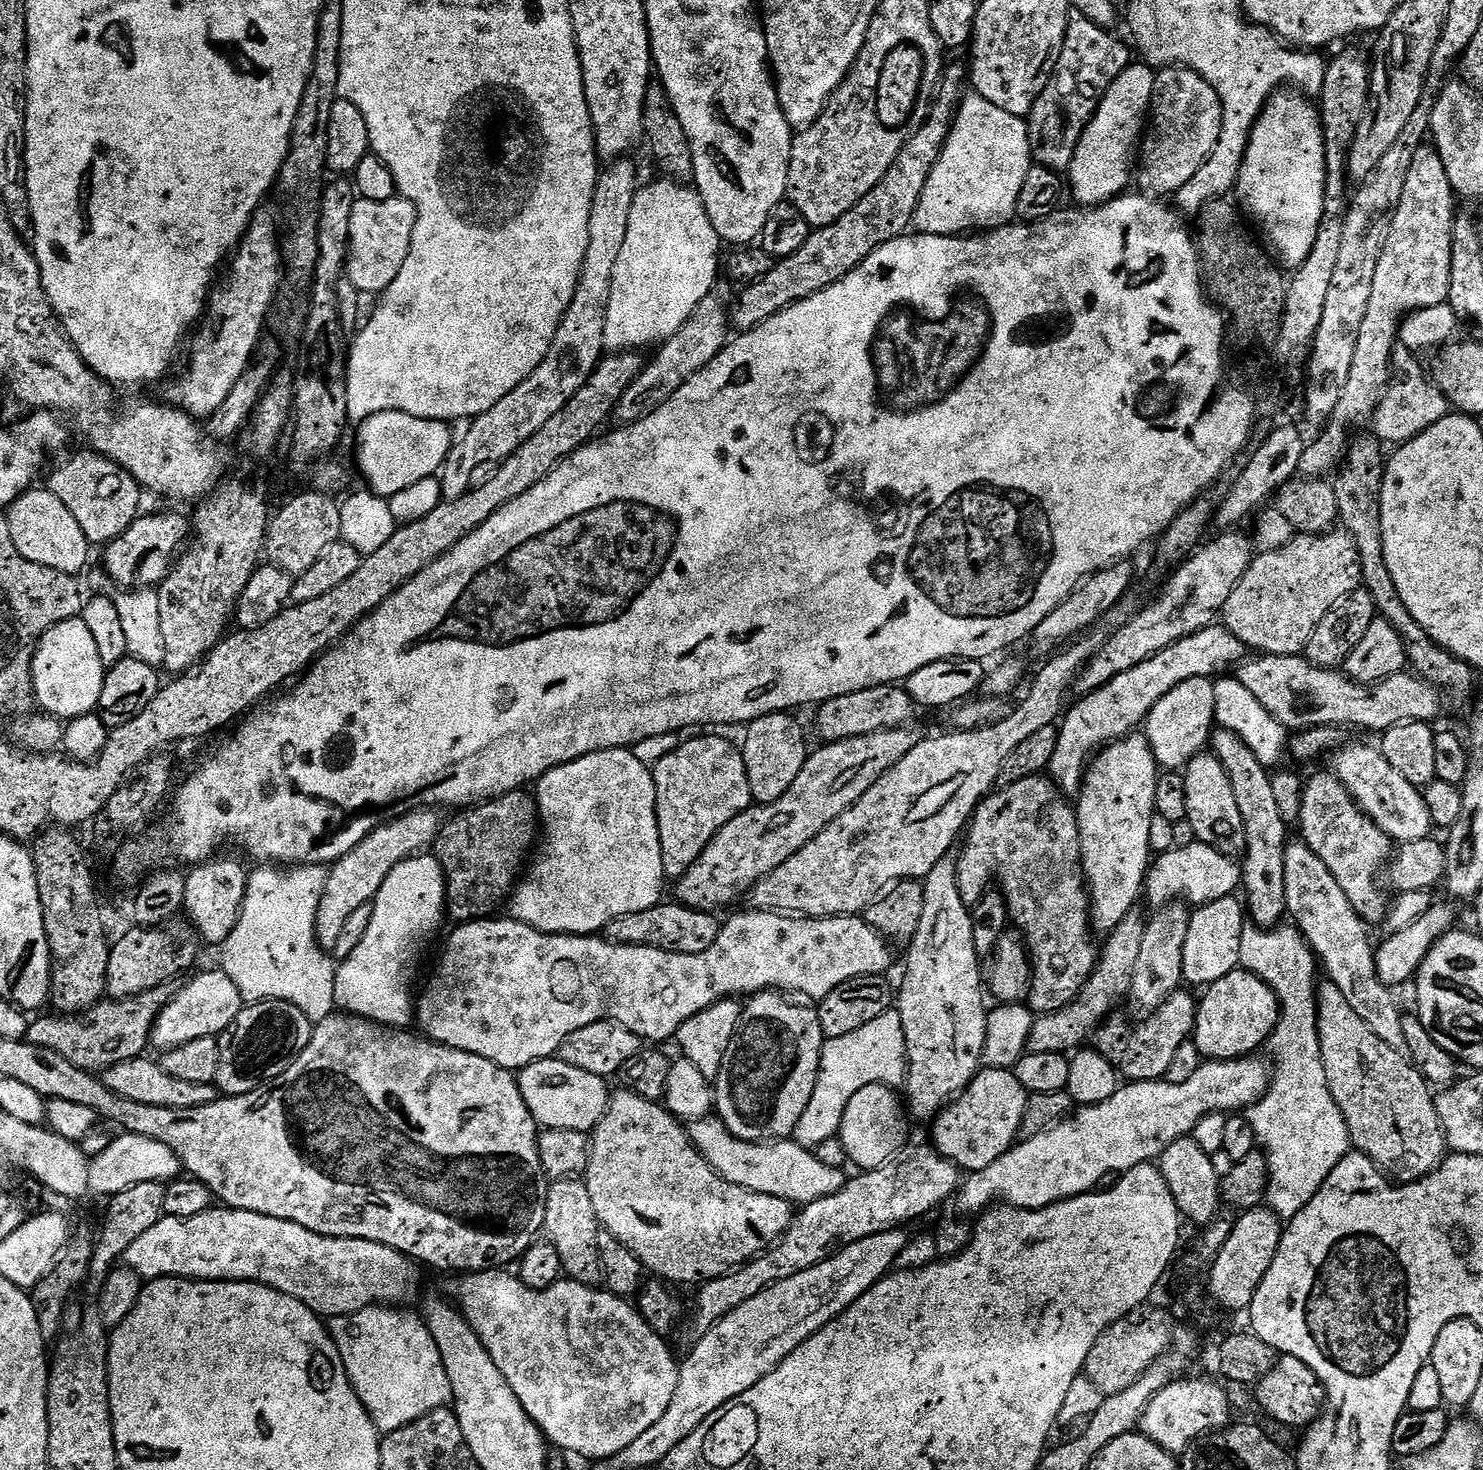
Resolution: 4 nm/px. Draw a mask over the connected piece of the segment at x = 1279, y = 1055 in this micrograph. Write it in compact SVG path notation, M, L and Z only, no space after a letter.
M1245 926L1242 930L1242 950L1240 951L1240 968L1246 972L1253 972L1258 978L1262 978L1276 992L1276 997L1280 1000L1280 1021L1272 1036L1268 1039L1266 1045L1267 1051L1272 1051L1271 1059L1277 1060L1274 1064L1274 1075L1271 1077L1268 1092L1261 1100L1256 1101L1251 1108L1247 1109L1246 1115L1250 1126L1254 1126L1254 1134L1256 1135L1256 1143L1266 1153L1268 1158L1268 1195L1266 1197L1267 1207L1271 1208L1277 1216L1281 1218L1291 1218L1299 1214L1310 1202L1310 1198L1314 1198L1314 1194L1318 1194L1318 1190L1322 1190L1322 1182L1326 1182L1326 1178L1330 1178L1330 1172L1334 1170L1334 1166L1338 1166L1338 1162L1342 1162L1342 1158L1347 1156L1352 1148L1352 1139L1348 1137L1348 1127L1346 1126L1346 1118L1342 1114L1342 1110L1338 1110L1338 1102L1334 1102L1334 1094L1330 1094L1330 1086L1326 1082L1326 1066L1322 1066L1322 1046L1318 1038L1318 1014L1316 1013L1316 990L1318 987L1318 979L1316 980L1316 966L1318 970L1318 957L1312 951L1312 947L1308 945L1308 939L1303 936L1299 928L1295 926L1277 926L1275 928L1257 928L1255 926Z

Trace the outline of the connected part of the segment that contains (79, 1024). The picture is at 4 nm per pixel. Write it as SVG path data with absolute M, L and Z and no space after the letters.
M169 982L125 1000L105 998L82 1014L51 1014L41 1020L33 1019L26 1039L34 1046L62 1054L62 1058L66 1058L66 1062L74 1062L76 1068L102 1074L110 1066L139 1060L147 1053L144 1051L149 1051L152 1028L164 1007L176 997L177 991L177 985Z

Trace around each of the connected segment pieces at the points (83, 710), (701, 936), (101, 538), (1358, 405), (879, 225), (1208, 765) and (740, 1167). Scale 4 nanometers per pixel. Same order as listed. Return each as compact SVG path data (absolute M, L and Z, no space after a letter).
M82 618L62 622L51 628L36 645L36 653L32 659L32 685L37 705L47 715L55 716L64 722L79 716L93 715L100 707L105 671L102 658L98 654L98 645L94 643L94 634L90 634L86 622Z
M661 902L650 906L650 910L626 914L610 922L606 929L607 939L618 944L650 946L674 954L702 954L705 950L710 950L720 933L721 917L711 912L700 912L696 908L687 908L679 902L671 903Z
M83 450L72 456L57 472L49 471L47 491L54 494L74 514L78 526L82 526L82 534L86 534L89 545L107 546L117 540L126 529L141 515L140 483L122 466L108 460L98 452Z
M1435 147L1417 148L1406 174L1399 208L1392 219L1390 238L1386 238L1386 250L1382 250L1378 271L1374 274L1374 291L1370 294L1370 306L1366 306L1366 319L1362 322L1362 334L1358 336L1358 347L1354 350L1350 378L1344 383L1342 398L1326 422L1324 434L1305 447L1300 463L1300 472L1305 477L1324 478L1329 475L1327 472L1335 473L1348 455L1348 435L1352 428L1367 420L1369 423L1375 417L1380 399L1392 379L1393 353L1398 348L1400 329L1406 317L1419 308L1448 303L1452 241L1458 215L1456 203L1456 191Z
M960 64L950 65L940 80L940 93L937 94L936 101L933 102L932 109L928 112L928 117L918 124L912 137L906 142L906 146L902 146L898 158L894 158L894 166L890 166L890 170L886 170L886 174L882 174L882 182L878 182L878 186L874 186L874 190L870 190L870 194L866 194L866 198L862 198L862 202L858 202L858 206L854 206L854 210L846 210L846 214L842 214L842 218L830 222L830 226L813 230L806 238L805 244L794 254L790 254L790 258L775 261L770 274L766 274L761 280L751 281L747 285L748 289L741 296L739 293L735 297L730 309L730 324L737 333L748 332L762 322L766 322L766 318L774 318L774 314L786 310L791 304L797 304L826 290L826 286L834 286L834 282L846 278L846 274L850 274L862 262L866 262L866 258L870 258L870 254L874 254L874 250L886 246L886 242L890 242L894 238L905 235L913 227L918 202L922 198L922 190L926 190L926 182L930 178L932 168L940 160L944 144L952 129L952 121L956 119L956 109L960 107L960 102L966 95L964 84L966 88L965 65L964 68Z
M1205 750L1183 769L1186 782L1186 814L1190 826L1194 826L1197 841L1233 858L1243 857L1246 850L1246 834L1242 826L1242 814L1234 799L1234 786L1226 774L1226 766L1211 751Z
M713 1114L701 1120L691 1121L687 1125L688 1137L694 1146L706 1158L706 1162L726 1182L754 1190L758 1194L770 1194L774 1198L788 1200L794 1206L803 1206L818 1202L830 1194L838 1194L846 1179L845 1169L825 1166L818 1162L815 1151L804 1148L795 1140L777 1140L762 1144L751 1144L730 1134L719 1116Z

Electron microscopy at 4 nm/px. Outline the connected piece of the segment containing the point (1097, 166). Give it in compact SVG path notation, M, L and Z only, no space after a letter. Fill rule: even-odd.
M1133 62L1118 74L1118 78L1114 78L1110 90L1106 90L1094 118L1078 142L1078 150L1066 173L1071 199L1073 196L1077 205L1097 208L1099 204L1116 199L1127 189L1124 187L1134 176L1134 161L1146 131L1155 85L1156 72L1143 62Z

